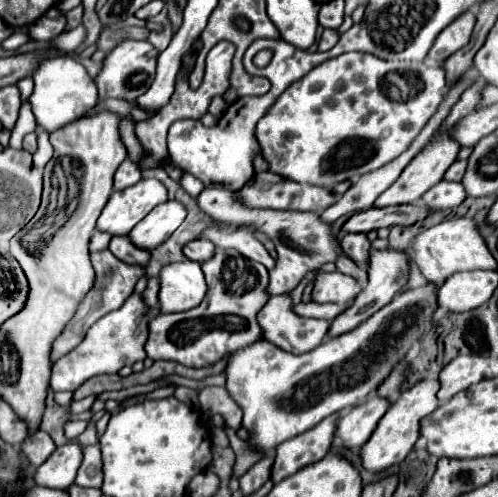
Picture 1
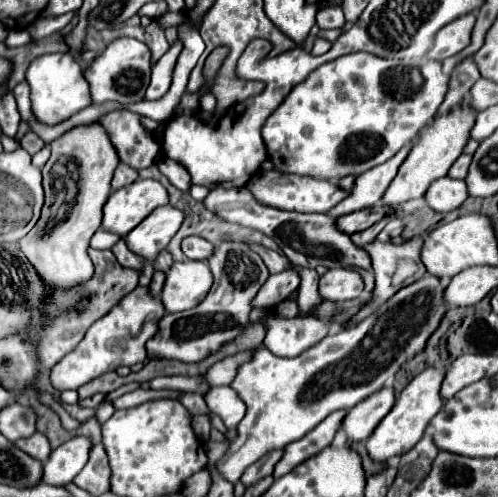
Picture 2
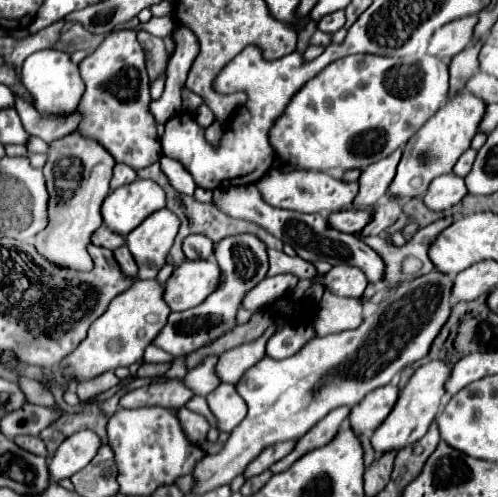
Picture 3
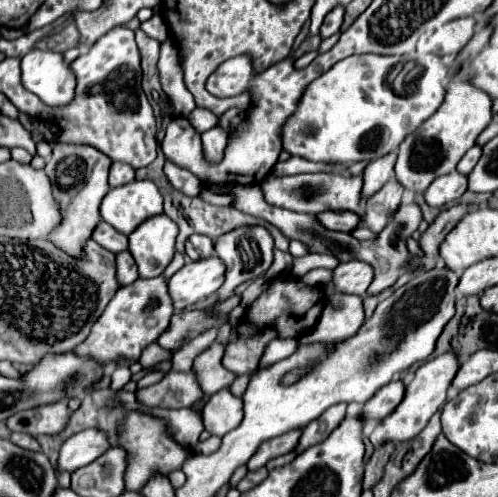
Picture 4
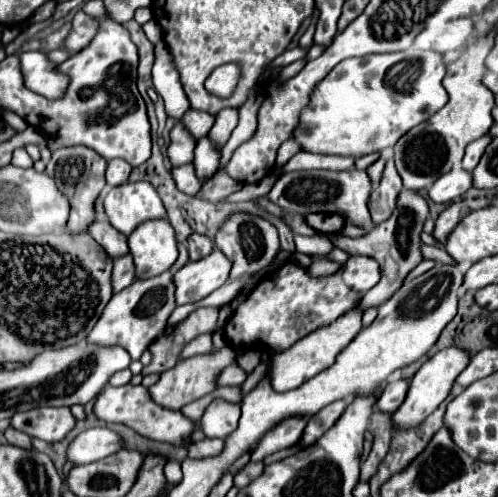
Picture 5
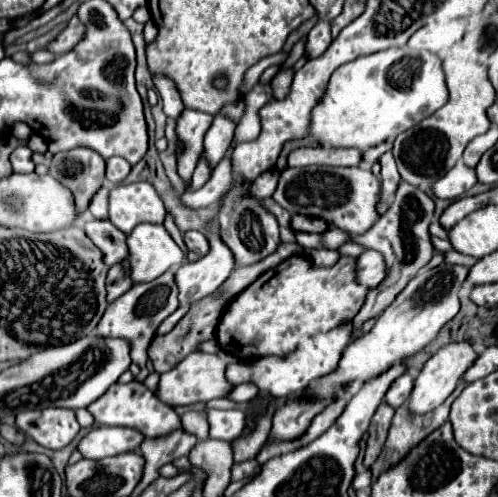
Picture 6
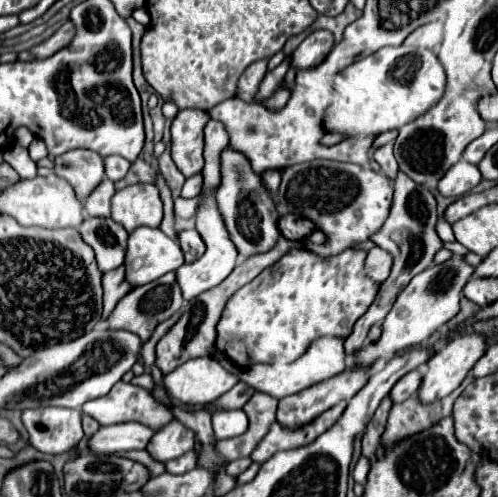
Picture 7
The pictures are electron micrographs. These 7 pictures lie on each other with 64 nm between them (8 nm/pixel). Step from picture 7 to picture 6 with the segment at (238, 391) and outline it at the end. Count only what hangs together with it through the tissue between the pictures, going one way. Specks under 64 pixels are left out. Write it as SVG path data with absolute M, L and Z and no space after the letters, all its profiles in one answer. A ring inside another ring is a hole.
M240 384L236 388L232 388L230 400L234 400L236 404L246 404L246 400L254 398L254 394L258 392L258 388L254 384Z

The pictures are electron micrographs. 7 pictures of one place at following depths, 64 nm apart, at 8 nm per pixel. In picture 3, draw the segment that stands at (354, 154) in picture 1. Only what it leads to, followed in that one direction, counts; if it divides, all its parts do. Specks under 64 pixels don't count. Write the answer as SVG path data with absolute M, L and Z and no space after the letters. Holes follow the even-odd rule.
M352 54L352 56L344 56L332 64L328 64L318 76L314 76L310 82L306 82L296 96L292 96L292 100L286 106L286 112L282 112L276 122L272 124L268 138L270 144L274 148L276 160L282 166L296 166L300 170L314 170L314 172L328 172L328 170L364 170L366 166L390 156L396 148L400 148L402 144L406 144L424 122L428 122L440 108L442 104L448 100L448 64L436 56L416 56L416 58L386 58L386 56L374 56L374 54Z

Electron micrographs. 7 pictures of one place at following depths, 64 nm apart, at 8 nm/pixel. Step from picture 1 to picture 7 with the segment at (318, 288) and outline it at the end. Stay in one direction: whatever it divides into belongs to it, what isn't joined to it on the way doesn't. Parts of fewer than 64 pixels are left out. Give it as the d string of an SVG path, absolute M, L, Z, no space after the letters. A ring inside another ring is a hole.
M372 248L364 260L364 270L366 276L370 276L370 280L376 280L376 284L382 284L392 268L392 258L388 252L384 252L382 248Z

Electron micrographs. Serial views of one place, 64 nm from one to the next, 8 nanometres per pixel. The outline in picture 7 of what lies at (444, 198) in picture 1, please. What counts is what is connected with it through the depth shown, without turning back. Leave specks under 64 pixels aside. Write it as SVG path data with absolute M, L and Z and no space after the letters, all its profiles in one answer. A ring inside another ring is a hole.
M460 160L438 182L438 190L442 196L456 198L456 196L464 196L466 192L470 192L480 180L482 180L482 176L480 176L478 166L468 164L466 160Z

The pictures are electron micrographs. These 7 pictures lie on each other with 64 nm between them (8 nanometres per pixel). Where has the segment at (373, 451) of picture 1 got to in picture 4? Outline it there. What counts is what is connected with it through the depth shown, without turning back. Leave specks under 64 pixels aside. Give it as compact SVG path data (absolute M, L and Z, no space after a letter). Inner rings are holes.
M450 352L450 354L440 354L428 362L424 362L416 374L414 374L414 380L406 386L406 392L404 392L404 398L402 402L394 408L394 412L384 418L376 430L372 432L370 436L370 442L378 448L386 442L400 442L400 440L412 440L412 436L420 434L424 430L424 424L428 424L430 416L436 414L436 410L440 410L440 406L444 404L446 400L446 390L454 378L458 370L458 358Z

